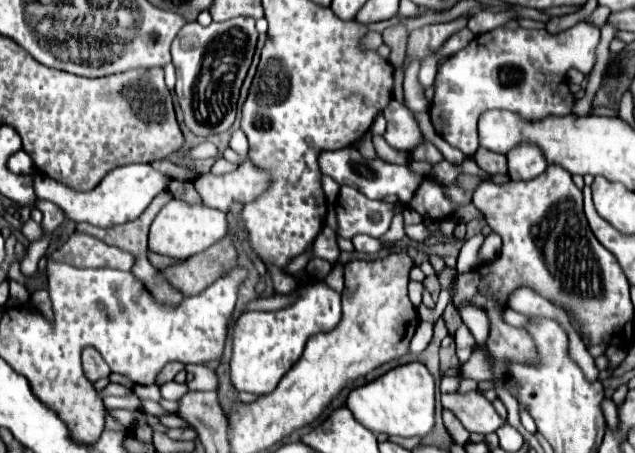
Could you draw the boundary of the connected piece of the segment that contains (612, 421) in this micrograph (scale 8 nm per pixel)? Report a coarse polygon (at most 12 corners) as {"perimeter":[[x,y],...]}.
{"perimeter":[[610,398],[602,401],[607,426],[618,428],[617,406]]}

